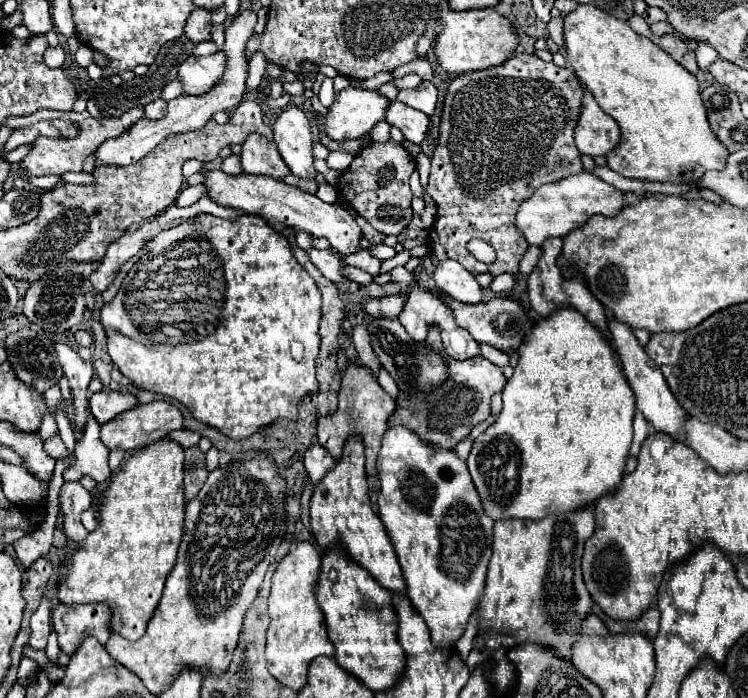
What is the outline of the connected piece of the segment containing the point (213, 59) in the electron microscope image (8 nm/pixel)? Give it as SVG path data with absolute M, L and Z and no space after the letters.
M221 50L211 56L187 58L179 68L179 80L183 82L183 92L207 94L223 78L225 62L227 56Z

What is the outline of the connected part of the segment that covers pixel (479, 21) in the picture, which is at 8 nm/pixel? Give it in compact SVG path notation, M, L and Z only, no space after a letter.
M449 8L441 10L441 32L435 38L433 50L439 66L445 72L451 74L467 74L491 66L499 66L505 62L515 46L517 46L517 34L513 32L513 26L507 18L495 12L495 8L481 8L481 10L463 10L453 12Z

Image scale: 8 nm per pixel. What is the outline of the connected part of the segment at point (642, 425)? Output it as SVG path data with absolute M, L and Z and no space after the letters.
M639 410L635 412L633 428L635 428L635 436L633 436L633 444L631 444L631 456L637 456L643 440L649 436L649 424L647 424L647 420L643 418L643 414Z

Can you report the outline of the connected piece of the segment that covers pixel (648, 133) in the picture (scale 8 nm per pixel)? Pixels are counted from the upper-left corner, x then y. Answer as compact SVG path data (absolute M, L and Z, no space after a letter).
M579 4L577 10L565 16L565 54L573 66L577 78L593 94L601 110L609 114L621 130L621 142L607 158L607 166L623 178L635 178L645 182L671 182L697 186L707 170L723 170L729 150L719 142L707 122L707 110L701 102L697 78L681 68L669 54L665 54L651 40L635 34L631 26L593 4Z

